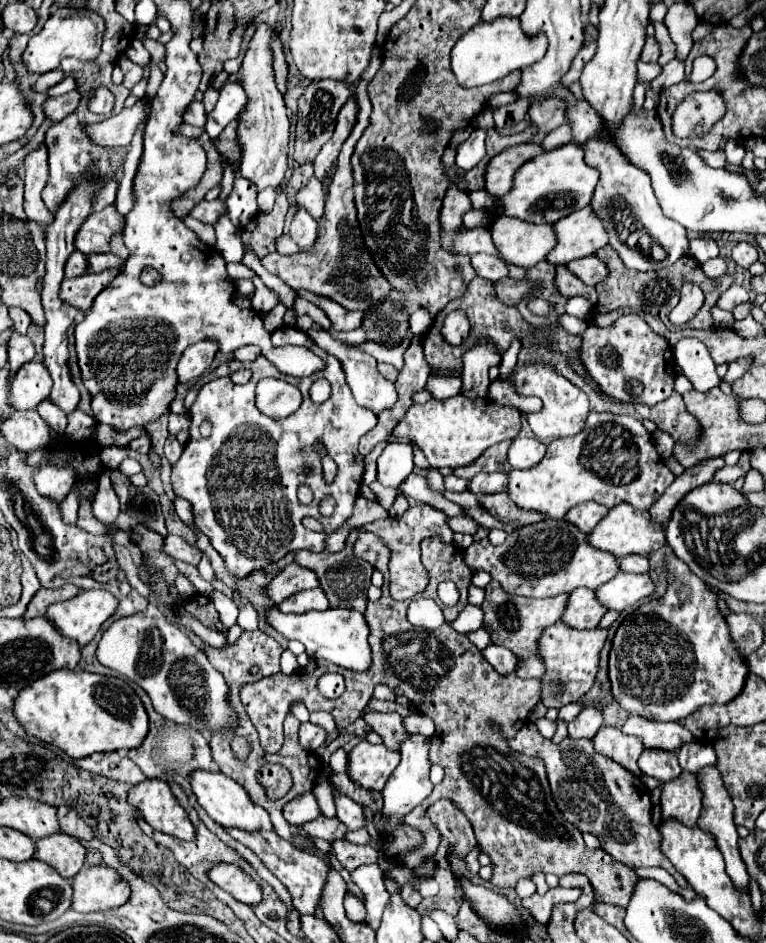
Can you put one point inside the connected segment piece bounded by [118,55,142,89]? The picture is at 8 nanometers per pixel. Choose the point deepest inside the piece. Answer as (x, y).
(132, 73)

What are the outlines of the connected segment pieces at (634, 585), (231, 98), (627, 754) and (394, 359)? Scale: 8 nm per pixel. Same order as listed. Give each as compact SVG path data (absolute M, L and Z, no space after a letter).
M616 573L608 583L596 589L596 599L610 611L624 611L652 597L654 583L648 575Z
M228 83L224 85L224 89L220 91L220 99L216 101L214 109L208 113L204 131L216 139L216 135L222 133L222 129L238 117L238 113L244 109L246 105L246 93L244 89L240 89L240 83Z
M602 727L600 733L596 733L596 737L592 741L594 741L596 753L616 761L624 769L628 769L630 773L640 777L640 769L638 769L636 761L638 761L640 753L644 751L644 747L640 745L640 741L636 741L636 737L628 737L628 735L620 733L620 729Z
M409 329L406 335L396 345L385 345L368 341L368 343L362 343L360 349L364 349L366 353L372 353L372 357L376 357L376 361L390 363L390 365L394 365L398 371L402 371L402 367L404 367L403 354L409 347L414 336Z

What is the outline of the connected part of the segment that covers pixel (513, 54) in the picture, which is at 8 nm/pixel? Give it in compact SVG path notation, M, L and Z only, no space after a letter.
M502 17L500 21L490 21L490 23L480 21L470 31L466 31L452 47L450 67L462 87L466 87L466 89L480 87L480 85L498 81L512 71L524 69L524 67L540 61L546 53L546 47L548 47L548 41L546 41L544 33L538 33L538 37L528 37L520 29L520 19Z

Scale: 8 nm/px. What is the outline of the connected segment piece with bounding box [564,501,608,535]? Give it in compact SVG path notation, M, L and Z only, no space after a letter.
M592 501L584 503L584 505L576 505L566 513L566 521L576 525L582 533L590 533L594 529L594 525L598 525L598 521L608 513L608 509L604 509L602 505L596 505Z

